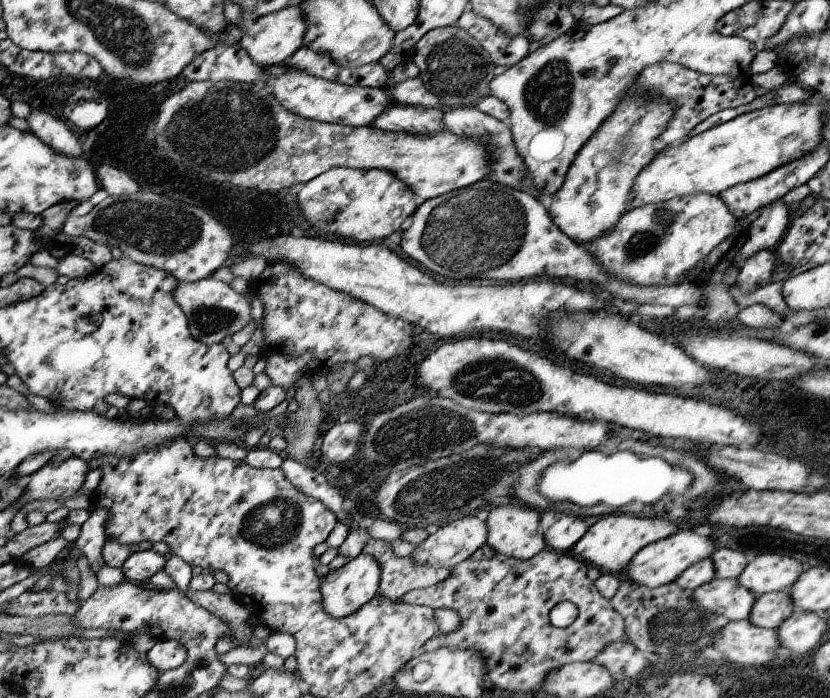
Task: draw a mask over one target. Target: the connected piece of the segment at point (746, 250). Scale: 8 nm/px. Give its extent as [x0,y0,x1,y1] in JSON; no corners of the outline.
[733,200,789,268]

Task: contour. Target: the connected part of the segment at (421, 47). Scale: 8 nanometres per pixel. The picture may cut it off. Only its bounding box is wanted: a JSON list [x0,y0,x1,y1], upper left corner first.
[411,24,495,110]

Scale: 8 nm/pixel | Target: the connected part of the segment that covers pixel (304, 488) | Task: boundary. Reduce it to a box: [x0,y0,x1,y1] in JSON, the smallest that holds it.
[281,458,353,530]

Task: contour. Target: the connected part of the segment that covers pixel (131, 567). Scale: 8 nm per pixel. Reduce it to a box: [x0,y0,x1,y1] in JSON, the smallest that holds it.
[121,550,165,586]

